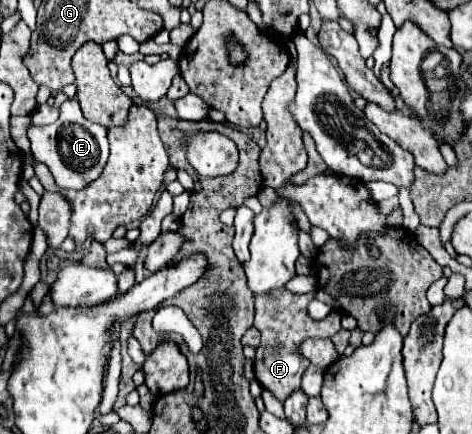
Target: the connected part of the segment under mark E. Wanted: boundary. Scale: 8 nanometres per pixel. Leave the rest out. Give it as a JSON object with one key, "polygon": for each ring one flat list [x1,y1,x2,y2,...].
{"polygon":[[65,100,59,108,59,118,49,126,29,128,27,138,31,142,31,154,37,162,43,162,55,182,61,188,85,188,89,182,93,182,105,168,107,156,109,156,109,144,107,144,107,130,99,124,93,124,83,118,79,102,77,100]]}

